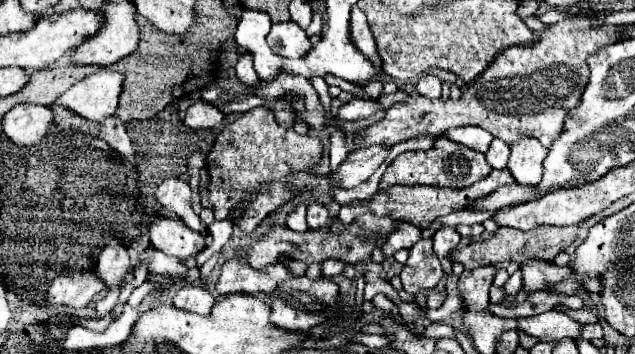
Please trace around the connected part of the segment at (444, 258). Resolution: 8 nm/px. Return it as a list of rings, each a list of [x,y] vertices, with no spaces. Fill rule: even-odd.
[[[444,226],[444,228],[440,228],[440,230],[434,234],[432,242],[434,242],[434,252],[436,252],[436,256],[438,256],[440,262],[442,262],[443,271],[448,275],[451,274],[452,262],[450,262],[450,258],[448,258],[448,252],[452,252],[452,250],[458,246],[460,234],[456,232],[456,228]]]

